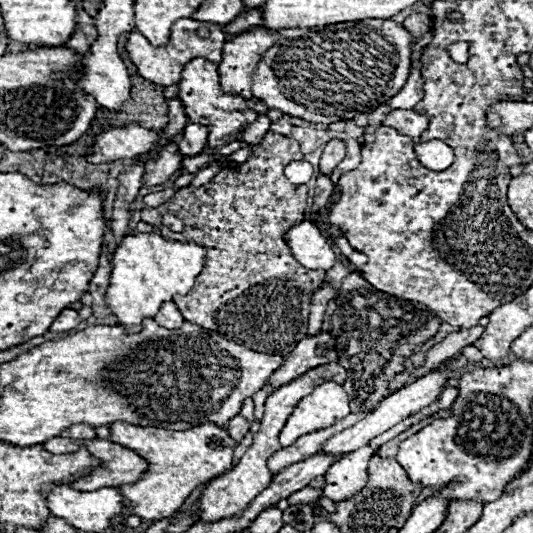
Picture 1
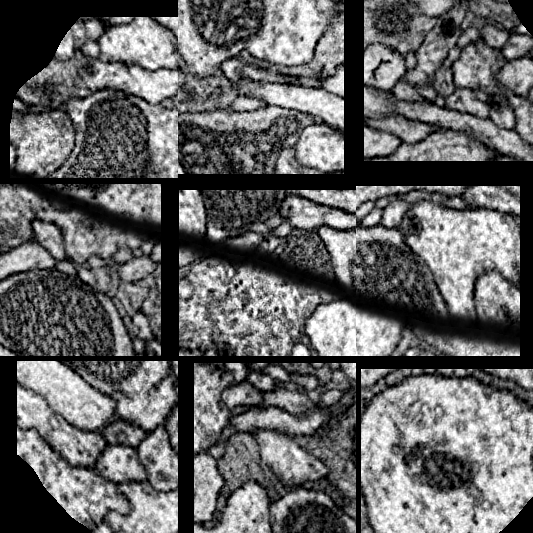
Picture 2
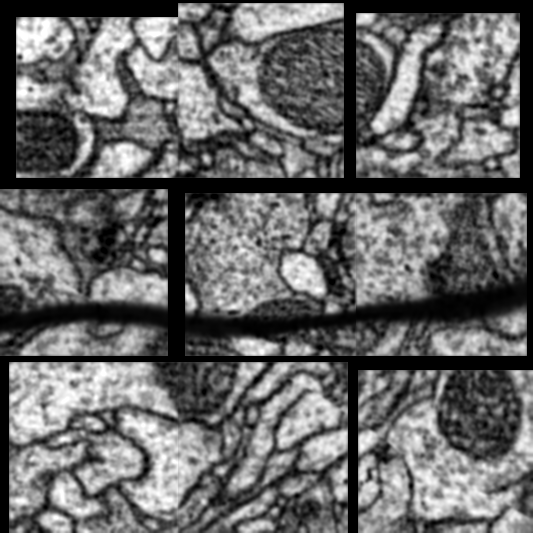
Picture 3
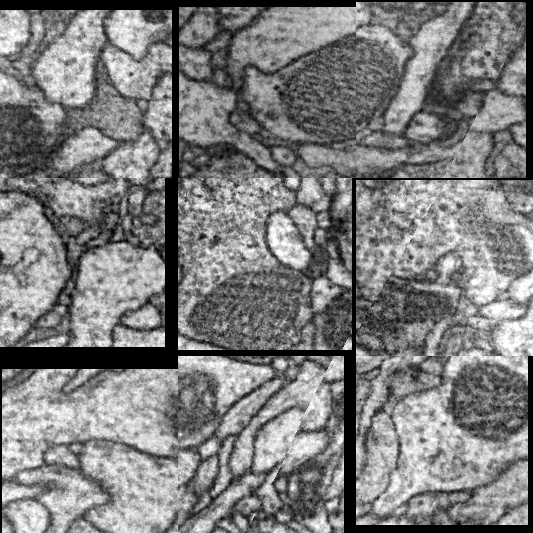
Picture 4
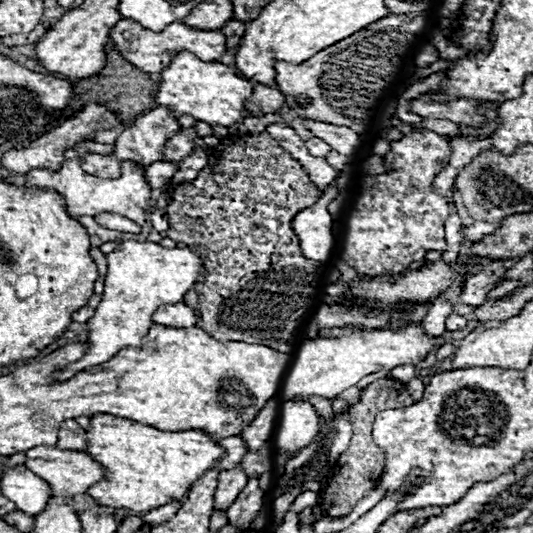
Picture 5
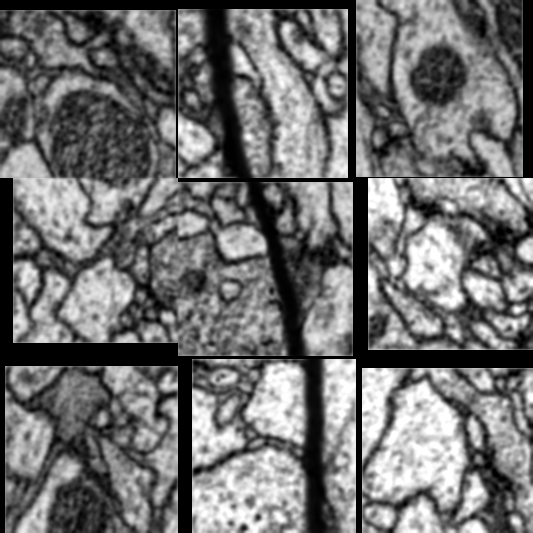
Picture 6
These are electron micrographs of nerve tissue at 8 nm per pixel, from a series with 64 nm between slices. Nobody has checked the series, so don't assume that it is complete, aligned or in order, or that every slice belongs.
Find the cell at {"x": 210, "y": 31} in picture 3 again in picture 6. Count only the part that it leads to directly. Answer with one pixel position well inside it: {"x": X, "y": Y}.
{"x": 46, "y": 258}

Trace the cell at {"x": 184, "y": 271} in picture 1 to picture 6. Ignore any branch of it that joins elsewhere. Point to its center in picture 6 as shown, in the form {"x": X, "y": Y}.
{"x": 284, "y": 406}

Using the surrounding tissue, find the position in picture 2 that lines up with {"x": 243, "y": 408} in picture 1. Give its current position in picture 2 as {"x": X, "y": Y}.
{"x": 370, "y": 224}

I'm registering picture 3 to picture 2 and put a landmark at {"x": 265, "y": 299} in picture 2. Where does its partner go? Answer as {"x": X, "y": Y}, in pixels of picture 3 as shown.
{"x": 238, "y": 265}

